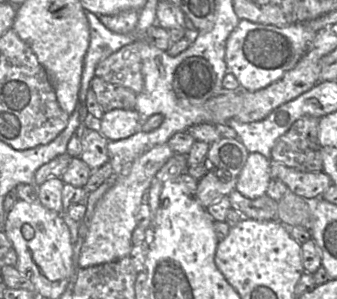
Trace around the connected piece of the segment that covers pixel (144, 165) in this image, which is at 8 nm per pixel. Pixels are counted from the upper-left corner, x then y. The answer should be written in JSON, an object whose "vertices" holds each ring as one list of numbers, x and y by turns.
{"vertices":[[167,143,153,147,151,150,138,157,131,164,128,170,125,170,125,172,117,179,115,184,101,197,95,206,86,238,81,249,79,258,80,268,100,265,129,256,133,247,132,234,137,227,135,219,136,211,142,203,147,203,147,193,155,175,174,154,175,152]]}

